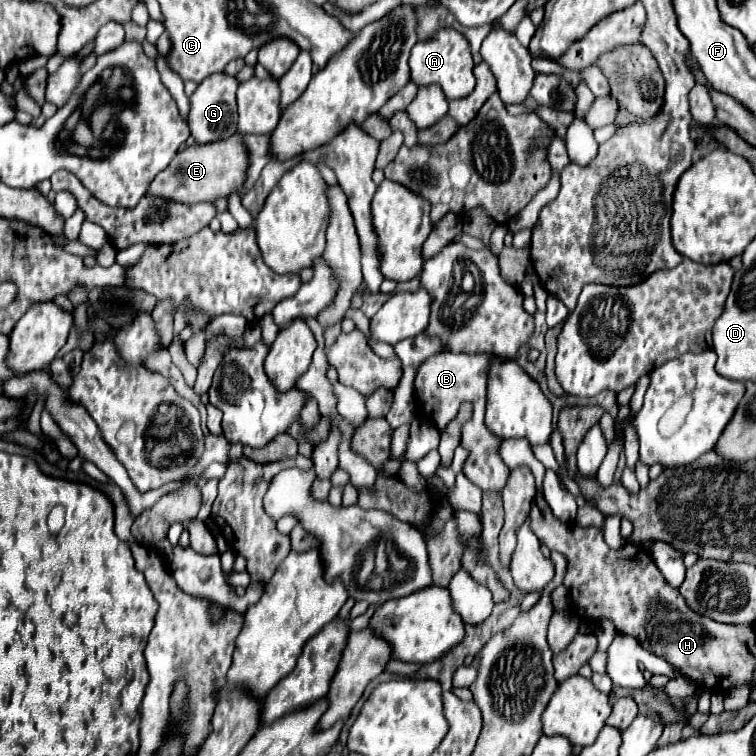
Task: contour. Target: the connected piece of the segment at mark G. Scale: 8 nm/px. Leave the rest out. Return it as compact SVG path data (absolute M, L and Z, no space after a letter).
M211 73L203 83L199 83L197 91L191 95L191 113L189 113L189 129L197 143L211 143L219 139L227 139L237 133L237 77L227 73Z

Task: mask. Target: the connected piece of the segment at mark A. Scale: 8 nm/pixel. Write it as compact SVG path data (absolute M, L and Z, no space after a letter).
M443 27L439 29L431 39L427 41L417 41L415 47L411 49L409 57L409 67L411 67L411 79L417 85L431 85L439 83L441 89L445 91L447 99L461 99L469 95L475 87L475 77L473 77L473 57L467 39L453 27Z

